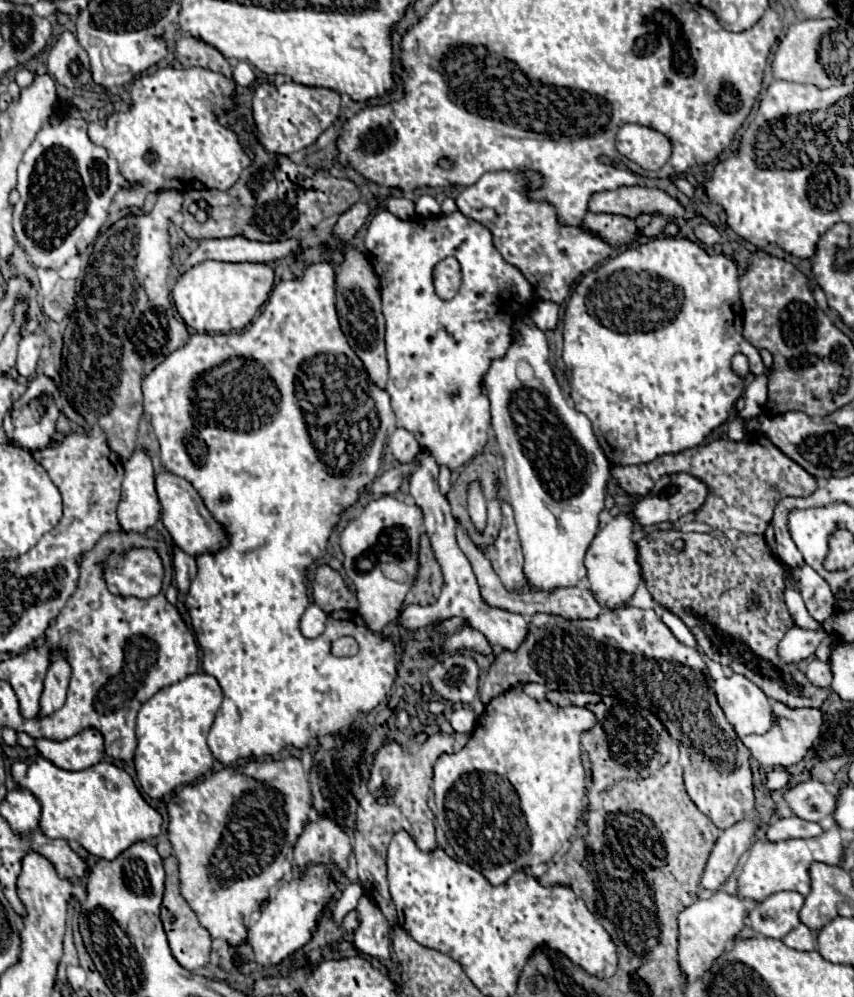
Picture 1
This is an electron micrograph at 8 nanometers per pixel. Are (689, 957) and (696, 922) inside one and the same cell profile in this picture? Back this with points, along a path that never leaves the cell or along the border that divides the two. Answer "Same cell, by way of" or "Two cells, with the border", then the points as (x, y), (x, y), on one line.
Same cell, by way of (693, 945)

